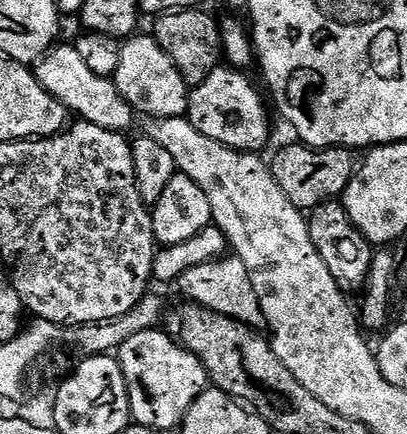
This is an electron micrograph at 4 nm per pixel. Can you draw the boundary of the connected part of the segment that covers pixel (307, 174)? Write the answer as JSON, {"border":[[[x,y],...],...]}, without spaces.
{"border":[[[292,142],[274,160],[271,160],[273,176],[283,186],[283,192],[295,207],[302,210],[311,210],[316,204],[324,200],[336,200],[344,197],[347,186],[351,182],[353,173],[359,167],[359,160],[350,149],[311,148],[307,144]]]}

